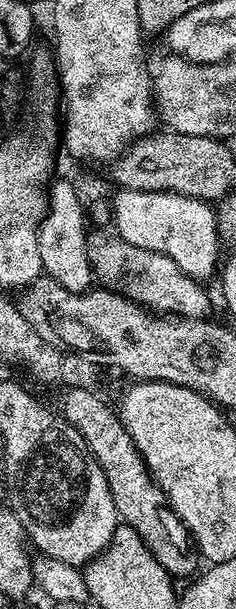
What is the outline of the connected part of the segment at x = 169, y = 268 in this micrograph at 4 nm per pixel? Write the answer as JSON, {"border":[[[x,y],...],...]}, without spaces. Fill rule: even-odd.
{"border":[[[92,234],[88,238],[88,260],[92,263],[95,279],[101,285],[123,292],[136,304],[142,304],[157,314],[175,314],[185,318],[204,318],[209,315],[205,285],[187,276],[168,256],[134,246],[115,234]]]}

